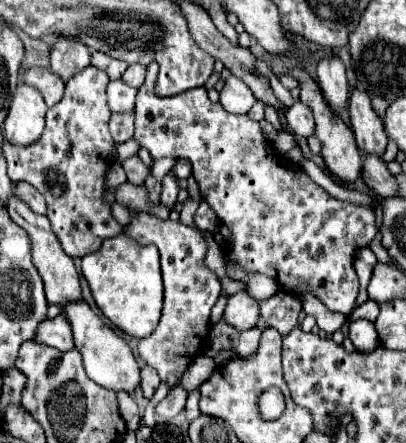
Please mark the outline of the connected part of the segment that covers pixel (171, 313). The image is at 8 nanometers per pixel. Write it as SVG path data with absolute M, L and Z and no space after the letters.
M134 210L130 216L130 224L122 230L124 236L134 238L138 244L154 244L160 250L162 278L164 278L164 308L162 318L156 330L138 342L138 354L144 364L158 370L162 380L168 380L172 386L178 376L188 368L188 364L204 350L208 338L208 320L210 310L222 294L220 280L214 272L210 272L204 264L206 242L204 238L184 226L182 222L160 220L148 212Z

